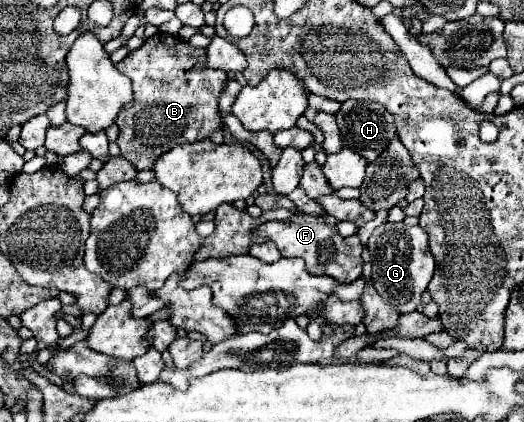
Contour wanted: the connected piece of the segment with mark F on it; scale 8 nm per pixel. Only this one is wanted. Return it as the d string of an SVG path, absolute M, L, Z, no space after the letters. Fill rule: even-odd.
M294 213L290 221L270 221L254 229L254 235L264 235L274 241L282 257L300 257L306 261L306 271L320 271L340 283L350 283L362 275L362 243L358 235L340 237L336 227L330 227L322 217Z

